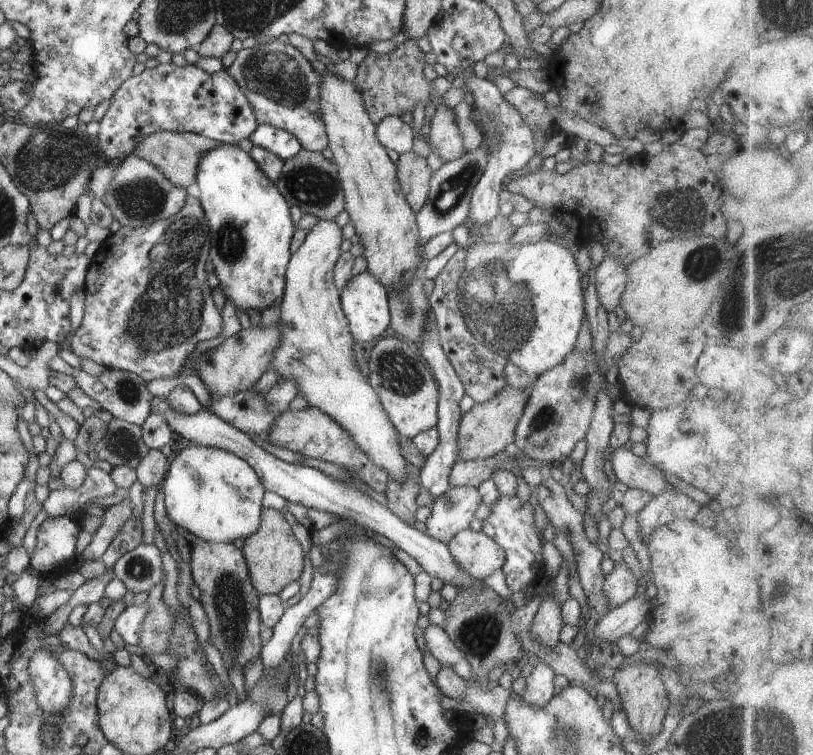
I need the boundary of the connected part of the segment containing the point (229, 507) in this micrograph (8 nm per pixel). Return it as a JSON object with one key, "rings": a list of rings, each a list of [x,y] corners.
{"rings":[[[202,445],[188,446],[178,452],[176,458],[174,456],[159,487],[164,492],[164,510],[168,518],[178,529],[194,534],[197,539],[209,543],[234,543],[237,538],[246,539],[260,528],[262,497],[266,490],[248,461],[234,453]]]}

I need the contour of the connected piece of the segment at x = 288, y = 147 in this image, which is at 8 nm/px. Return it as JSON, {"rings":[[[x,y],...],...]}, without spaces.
{"rings":[[[266,124],[260,125],[249,138],[254,147],[266,149],[283,162],[296,156],[302,149],[302,145],[292,133]]]}

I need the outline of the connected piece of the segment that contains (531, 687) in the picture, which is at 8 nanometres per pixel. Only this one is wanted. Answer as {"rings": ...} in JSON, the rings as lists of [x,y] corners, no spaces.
{"rings":[[[535,662],[534,670],[526,678],[526,690],[521,697],[530,703],[534,709],[543,707],[551,701],[559,689],[554,685],[556,671],[547,664]]]}

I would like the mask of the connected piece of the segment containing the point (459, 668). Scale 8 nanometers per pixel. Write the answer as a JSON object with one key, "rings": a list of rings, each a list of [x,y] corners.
{"rings":[[[430,624],[423,630],[427,650],[439,660],[441,666],[452,667],[457,675],[465,681],[472,678],[473,670],[464,653],[450,640],[446,631],[439,626]]]}

